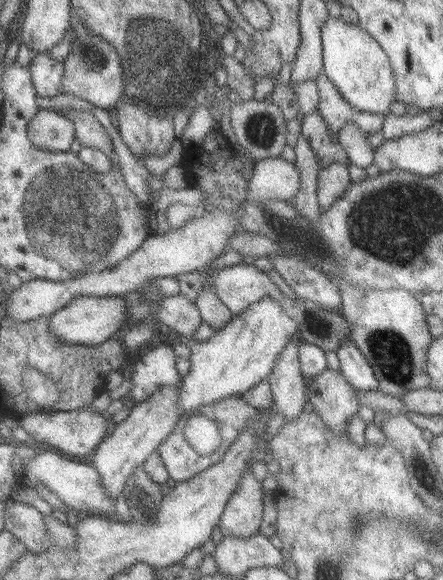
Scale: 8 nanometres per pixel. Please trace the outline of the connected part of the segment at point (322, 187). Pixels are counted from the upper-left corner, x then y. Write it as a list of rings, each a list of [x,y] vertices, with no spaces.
[[[330,163],[328,167],[317,168],[316,191],[317,204],[326,209],[336,201],[350,185],[347,167],[340,163]]]

